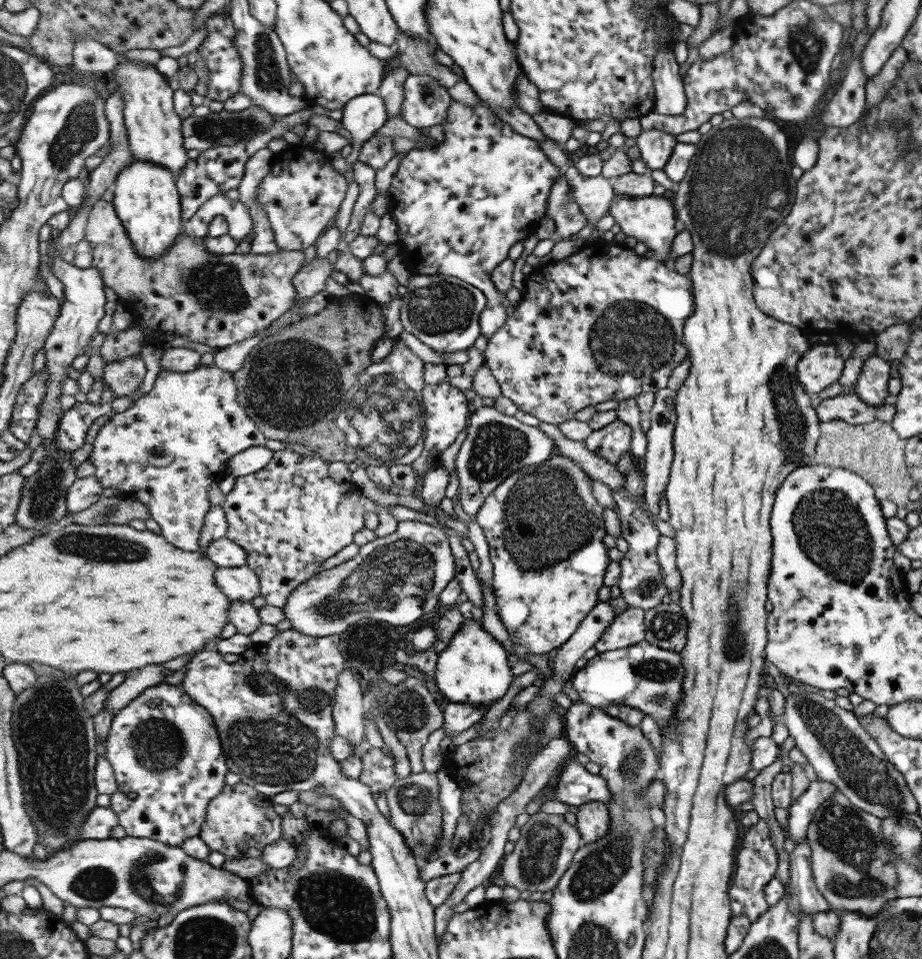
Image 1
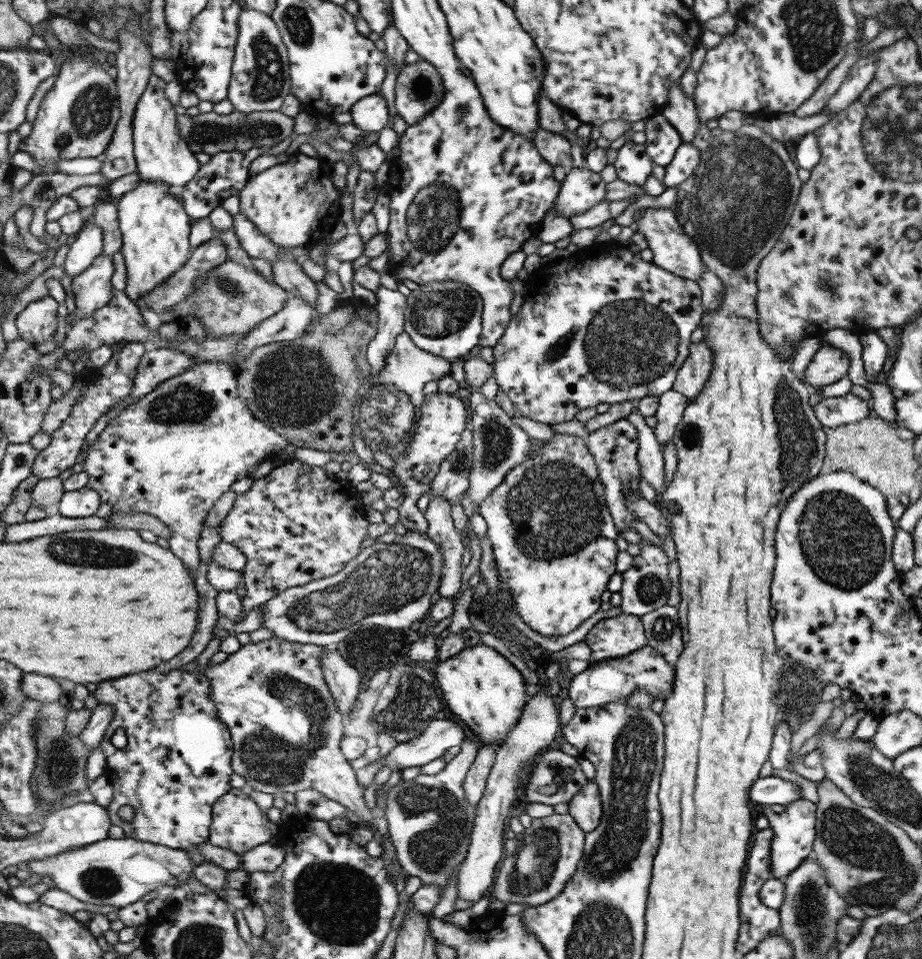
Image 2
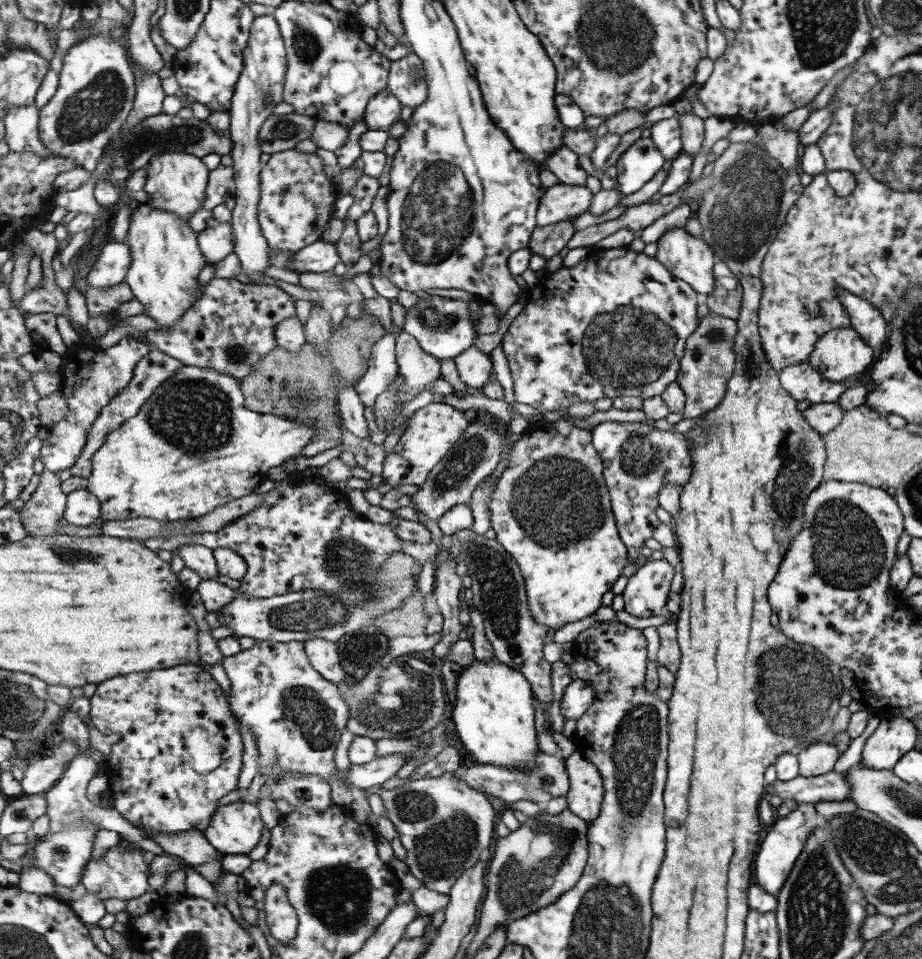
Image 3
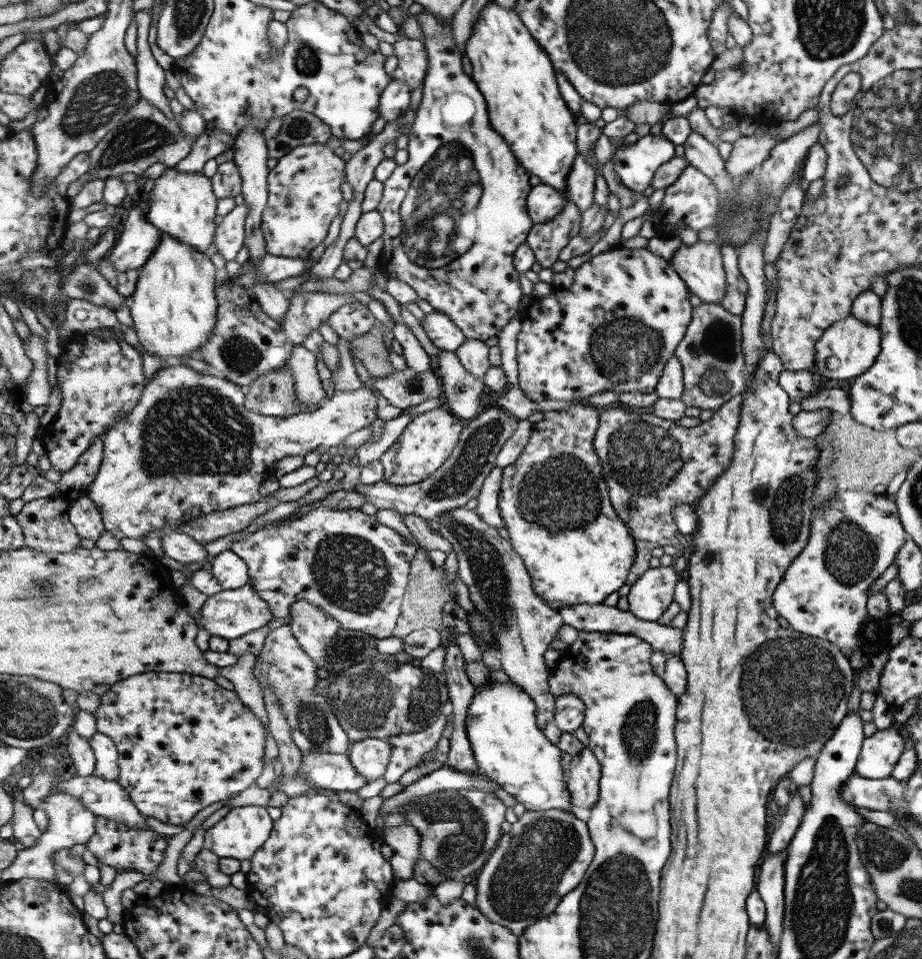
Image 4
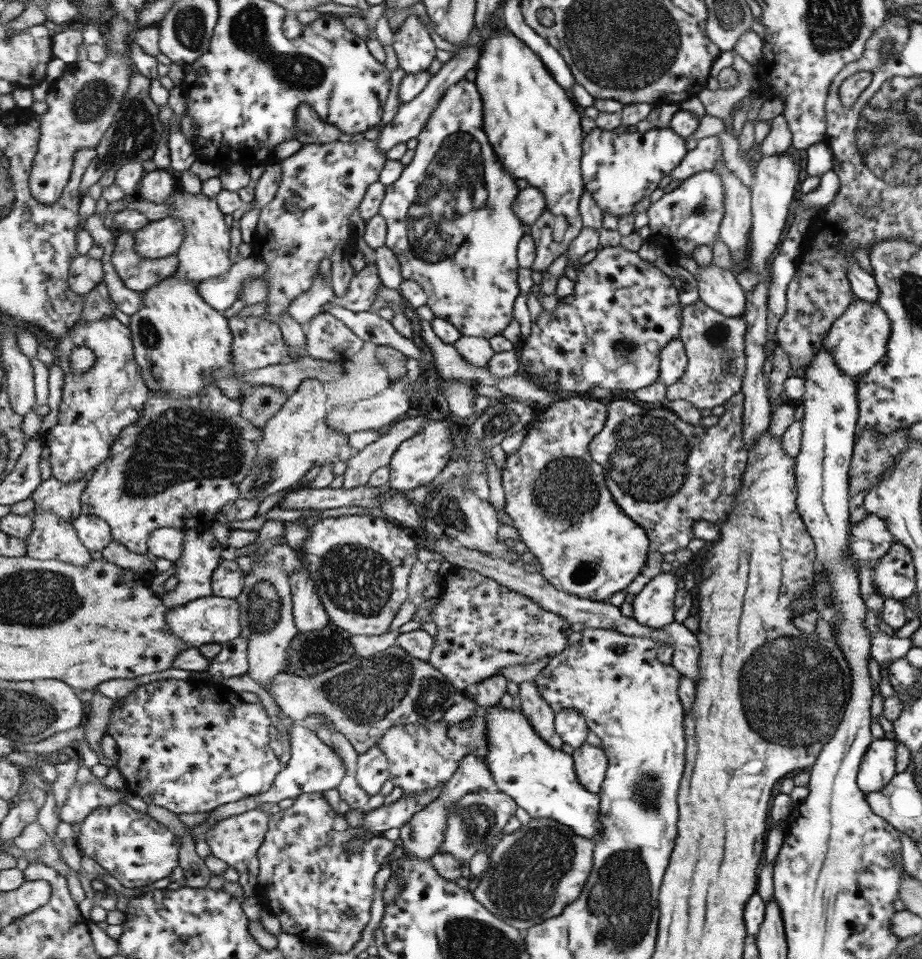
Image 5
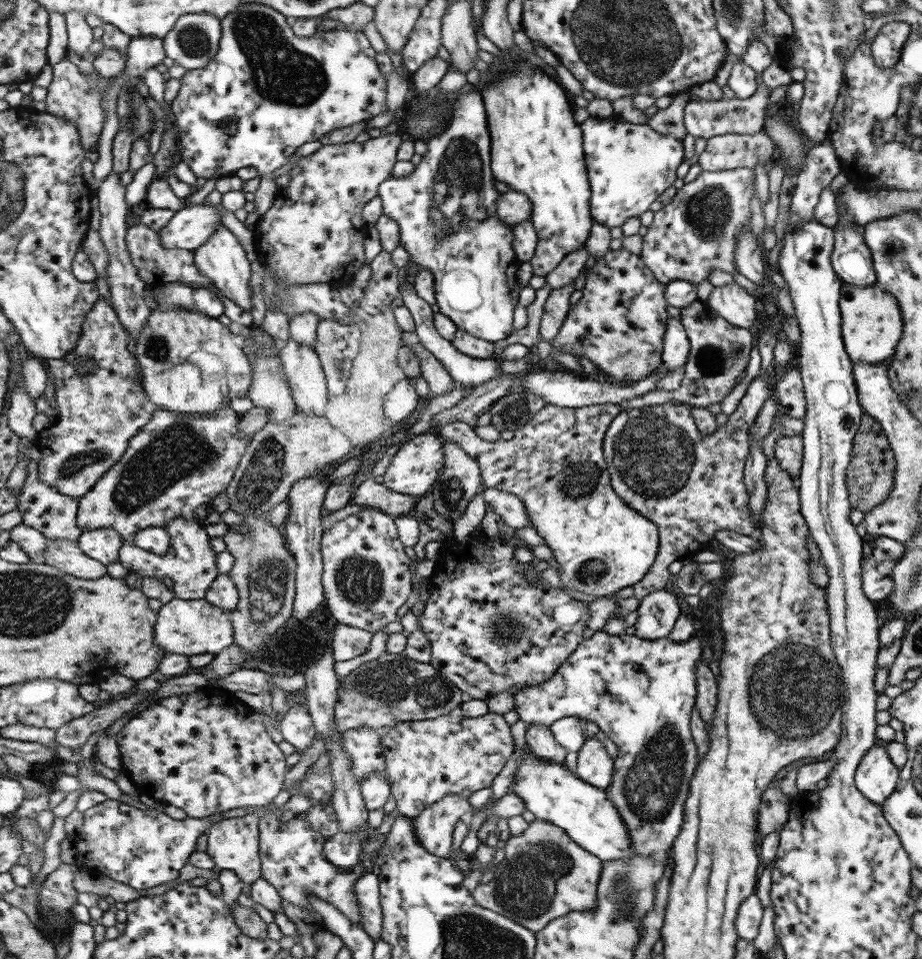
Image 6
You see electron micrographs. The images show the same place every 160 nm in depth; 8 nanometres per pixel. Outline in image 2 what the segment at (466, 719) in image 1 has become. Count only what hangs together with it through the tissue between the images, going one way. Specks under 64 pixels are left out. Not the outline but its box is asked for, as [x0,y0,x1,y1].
[379,717,465,771]

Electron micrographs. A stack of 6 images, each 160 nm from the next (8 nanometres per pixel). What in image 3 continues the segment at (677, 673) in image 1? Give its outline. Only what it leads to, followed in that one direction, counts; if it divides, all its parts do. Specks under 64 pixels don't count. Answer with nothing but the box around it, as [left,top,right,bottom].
[561,679,596,720]

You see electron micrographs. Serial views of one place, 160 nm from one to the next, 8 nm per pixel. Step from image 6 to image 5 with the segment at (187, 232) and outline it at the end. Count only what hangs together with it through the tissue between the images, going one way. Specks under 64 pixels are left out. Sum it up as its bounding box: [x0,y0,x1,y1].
[132,216,185,259]

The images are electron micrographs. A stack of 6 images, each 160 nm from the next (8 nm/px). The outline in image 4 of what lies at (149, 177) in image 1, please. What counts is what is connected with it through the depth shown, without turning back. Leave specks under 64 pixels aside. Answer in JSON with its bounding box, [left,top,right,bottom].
[131,233,219,367]

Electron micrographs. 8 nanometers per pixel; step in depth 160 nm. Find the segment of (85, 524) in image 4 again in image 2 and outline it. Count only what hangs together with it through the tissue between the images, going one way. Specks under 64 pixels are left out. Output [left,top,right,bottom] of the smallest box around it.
[56,485,101,517]

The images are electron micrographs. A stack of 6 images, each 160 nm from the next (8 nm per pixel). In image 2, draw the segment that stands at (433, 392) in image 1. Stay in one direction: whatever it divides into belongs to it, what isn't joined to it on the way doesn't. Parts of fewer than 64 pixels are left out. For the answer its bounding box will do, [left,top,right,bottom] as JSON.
[393,390,469,531]

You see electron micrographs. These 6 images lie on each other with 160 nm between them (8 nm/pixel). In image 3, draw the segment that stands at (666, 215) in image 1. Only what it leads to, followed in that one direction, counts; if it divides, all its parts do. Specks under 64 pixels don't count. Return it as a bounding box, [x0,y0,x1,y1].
[654,227,713,297]

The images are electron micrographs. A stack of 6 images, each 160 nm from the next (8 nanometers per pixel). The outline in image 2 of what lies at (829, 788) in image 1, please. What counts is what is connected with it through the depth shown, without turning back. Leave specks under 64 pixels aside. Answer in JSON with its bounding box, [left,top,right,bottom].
[757,798,816,880]

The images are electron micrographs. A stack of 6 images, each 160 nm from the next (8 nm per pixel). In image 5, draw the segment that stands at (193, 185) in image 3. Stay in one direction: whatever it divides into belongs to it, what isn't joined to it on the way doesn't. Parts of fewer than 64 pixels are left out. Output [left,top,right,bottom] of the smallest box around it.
[171,187,235,284]

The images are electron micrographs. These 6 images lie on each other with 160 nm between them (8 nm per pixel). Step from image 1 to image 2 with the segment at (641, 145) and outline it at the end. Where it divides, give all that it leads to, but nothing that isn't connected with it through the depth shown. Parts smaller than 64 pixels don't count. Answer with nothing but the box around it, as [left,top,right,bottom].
[644,114,682,166]

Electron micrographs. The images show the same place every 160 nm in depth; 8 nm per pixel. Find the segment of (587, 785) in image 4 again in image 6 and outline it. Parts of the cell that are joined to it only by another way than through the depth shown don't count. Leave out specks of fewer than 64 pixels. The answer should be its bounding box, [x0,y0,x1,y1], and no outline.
[576,734,614,789]

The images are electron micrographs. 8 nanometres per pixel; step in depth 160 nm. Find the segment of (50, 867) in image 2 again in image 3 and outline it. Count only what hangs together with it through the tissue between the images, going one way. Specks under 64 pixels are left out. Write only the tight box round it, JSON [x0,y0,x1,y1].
[81,842,151,900]

